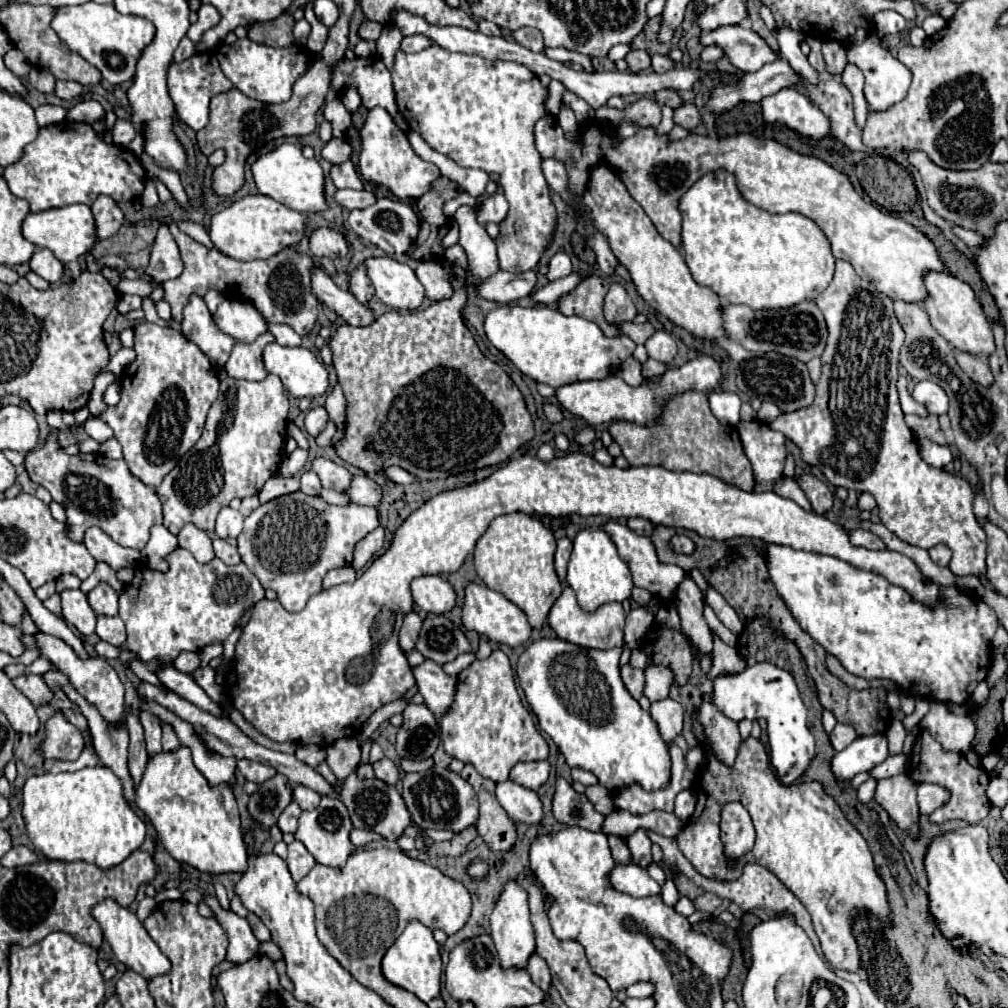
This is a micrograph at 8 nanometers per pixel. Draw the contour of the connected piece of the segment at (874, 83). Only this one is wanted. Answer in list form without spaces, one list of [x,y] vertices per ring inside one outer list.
[[[871,34],[863,44],[851,44],[847,48],[847,60],[855,66],[859,66],[865,74],[865,98],[871,110],[887,110],[889,106],[901,102],[911,86],[913,74],[911,70],[901,64],[889,50],[881,48],[879,38],[875,34]]]

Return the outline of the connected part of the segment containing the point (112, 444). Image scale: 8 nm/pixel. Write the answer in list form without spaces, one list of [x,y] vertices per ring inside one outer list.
[[[111,438],[107,442],[101,444],[101,452],[107,456],[107,458],[121,458],[123,456],[123,450],[121,450],[121,444],[117,438]]]

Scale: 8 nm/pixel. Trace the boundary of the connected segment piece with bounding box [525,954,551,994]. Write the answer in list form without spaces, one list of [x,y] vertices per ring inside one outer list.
[[[533,954],[533,958],[529,960],[529,966],[525,968],[531,976],[531,980],[547,994],[551,990],[551,972],[547,968],[547,962],[543,958],[539,958],[537,954]]]

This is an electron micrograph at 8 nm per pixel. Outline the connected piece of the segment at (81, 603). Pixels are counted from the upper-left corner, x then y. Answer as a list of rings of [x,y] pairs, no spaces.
[[[63,590],[61,594],[61,608],[63,608],[63,618],[67,624],[73,624],[83,636],[95,632],[95,620],[97,614],[89,606],[87,594],[83,590]]]

